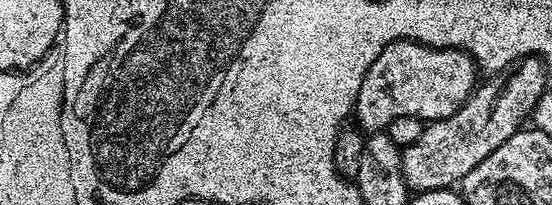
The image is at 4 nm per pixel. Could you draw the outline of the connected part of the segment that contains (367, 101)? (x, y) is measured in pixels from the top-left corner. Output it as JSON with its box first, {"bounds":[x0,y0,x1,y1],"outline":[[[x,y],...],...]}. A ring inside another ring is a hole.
{"bounds":[354,39,477,133],"outline":[[[399,39],[385,45],[377,61],[369,65],[369,73],[365,73],[365,81],[361,81],[361,89],[357,93],[354,122],[364,132],[374,133],[386,131],[390,123],[397,121],[397,117],[417,117],[424,121],[453,117],[453,113],[457,113],[457,109],[465,105],[465,101],[475,90],[475,75],[477,76],[475,60],[463,51],[455,51],[452,47],[426,47],[423,43],[416,43],[414,39]]]}

